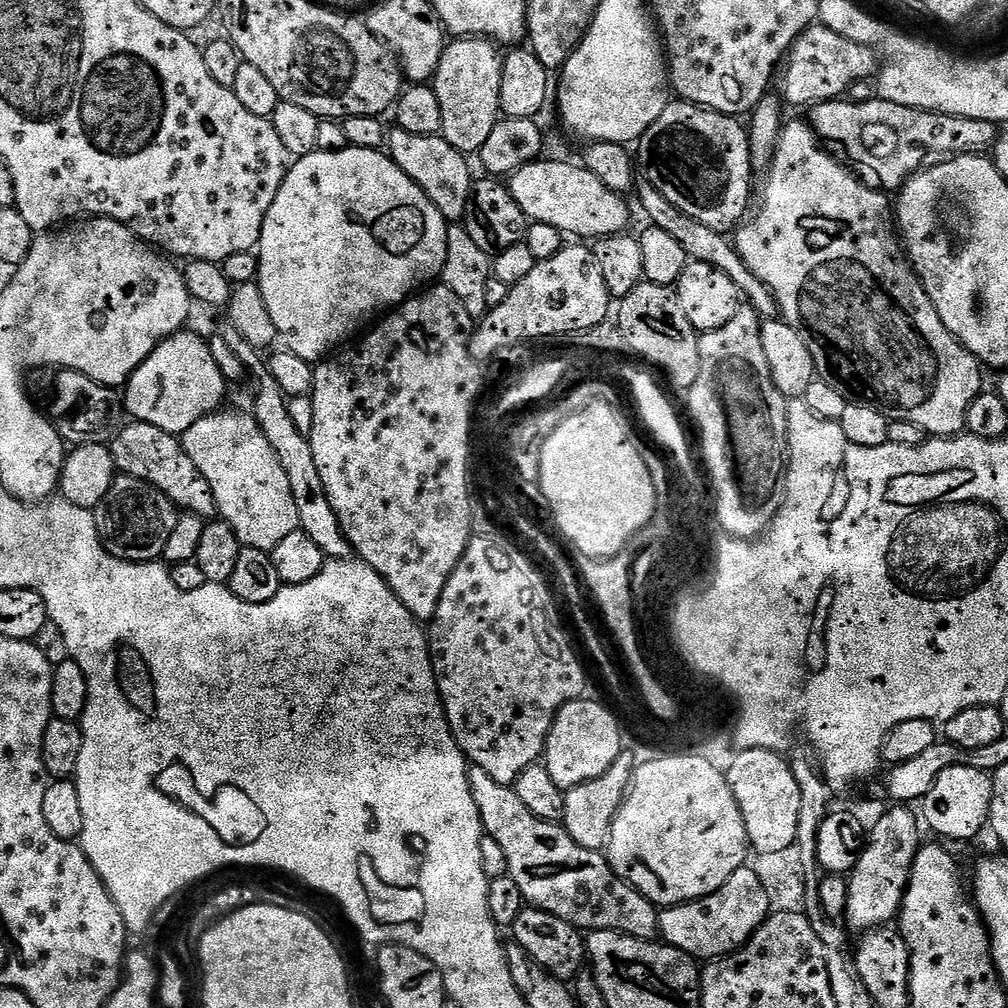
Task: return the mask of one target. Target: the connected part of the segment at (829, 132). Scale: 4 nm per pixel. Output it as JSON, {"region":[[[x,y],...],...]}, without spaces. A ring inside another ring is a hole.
{"region":[[[847,98],[827,100],[825,104],[815,105],[810,115],[812,130],[821,141],[837,144],[849,161],[857,160],[862,167],[869,168],[884,190],[903,188],[929,162],[987,153],[998,139],[997,125],[985,120],[898,106],[898,102],[879,98],[866,102]]]}

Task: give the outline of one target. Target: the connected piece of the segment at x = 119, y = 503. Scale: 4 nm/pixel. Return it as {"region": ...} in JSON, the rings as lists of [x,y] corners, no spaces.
{"region":[[[123,474],[117,475],[106,498],[102,498],[102,502],[95,508],[94,515],[104,549],[114,558],[129,560],[132,564],[151,564],[159,561],[166,550],[166,542],[170,542],[170,534],[174,526],[178,526],[181,517],[176,505],[170,502],[166,494],[162,494],[162,490],[150,486],[145,480]]]}

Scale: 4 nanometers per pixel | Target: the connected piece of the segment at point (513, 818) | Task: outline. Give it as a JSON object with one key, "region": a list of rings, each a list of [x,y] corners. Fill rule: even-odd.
{"region":[[[473,767],[471,771],[469,771],[468,781],[472,787],[472,793],[474,794],[474,802],[478,802],[480,821],[484,824],[485,833],[496,839],[498,846],[502,846],[502,850],[506,854],[506,862],[508,863],[508,875],[514,878],[514,882],[518,882],[518,890],[522,890],[525,901],[527,901],[531,907],[546,910],[550,914],[554,914],[558,918],[570,922],[575,928],[587,930],[588,932],[610,930],[611,932],[621,932],[627,936],[642,938],[643,940],[656,940],[657,937],[660,936],[660,912],[658,911],[657,905],[647,900],[637,888],[633,888],[632,885],[623,880],[622,877],[612,869],[611,864],[608,862],[608,857],[604,852],[586,850],[586,846],[578,846],[578,842],[574,842],[574,838],[570,838],[568,831],[560,824],[551,824],[542,818],[538,818],[534,814],[530,814],[530,810],[526,810],[526,806],[522,806],[522,798],[518,798],[515,787],[494,782],[494,778],[490,778],[490,774],[486,774],[486,770]]]}

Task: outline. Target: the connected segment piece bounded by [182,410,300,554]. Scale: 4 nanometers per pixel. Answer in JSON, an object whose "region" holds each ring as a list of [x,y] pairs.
{"region":[[[227,410],[214,412],[211,416],[194,422],[194,426],[190,426],[190,430],[184,432],[182,443],[186,454],[190,454],[190,462],[194,462],[194,466],[198,466],[198,470],[202,470],[202,478],[206,478],[206,482],[210,482],[210,490],[214,494],[214,502],[216,503],[219,519],[224,520],[232,527],[234,534],[238,534],[238,542],[241,546],[271,554],[274,546],[278,546],[278,542],[284,541],[289,534],[294,534],[298,531],[300,526],[298,522],[298,506],[294,506],[294,494],[290,494],[290,482],[286,478],[286,470],[282,470],[282,462],[278,462],[278,454],[274,454],[274,446],[270,446],[270,442],[266,442],[266,434],[262,434],[255,416],[247,411],[244,412],[227,412]]]}

